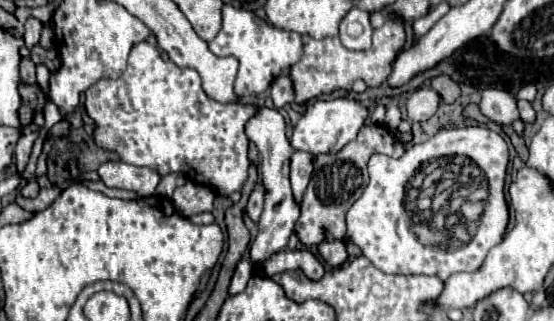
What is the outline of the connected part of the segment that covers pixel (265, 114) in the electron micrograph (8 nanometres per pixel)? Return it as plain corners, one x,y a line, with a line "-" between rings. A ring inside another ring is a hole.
258,107
258,115
246,123
246,135
256,143
260,151
260,171
262,171
262,187
264,187
264,211
258,221
258,237
250,245
250,257
254,263
268,259
272,253
282,251
288,245
288,239
294,229
294,221
300,217
300,205
294,201
290,189
290,157
294,149
290,147
284,133
284,117
276,109

